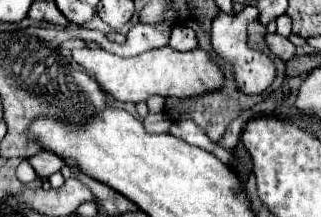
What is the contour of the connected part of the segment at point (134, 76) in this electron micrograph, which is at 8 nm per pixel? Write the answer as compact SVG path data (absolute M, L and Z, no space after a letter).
M168 46L156 48L142 52L140 56L134 58L122 58L116 54L110 54L102 48L76 48L72 50L72 58L88 72L94 76L94 80L100 84L100 88L114 96L120 102L142 102L154 94L158 96L198 96L202 92L210 92L220 88L224 82L222 72L218 66L208 58L208 54L200 48L190 50L190 52L178 52Z

